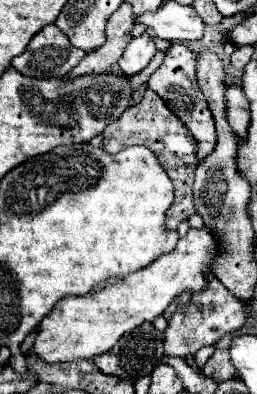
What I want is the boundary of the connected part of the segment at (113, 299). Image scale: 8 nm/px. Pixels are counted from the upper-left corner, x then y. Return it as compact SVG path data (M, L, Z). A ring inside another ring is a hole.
M189 229L189 233L179 239L175 251L161 255L149 267L127 277L107 279L83 297L63 297L41 321L35 343L27 355L37 355L45 363L63 363L73 359L93 359L95 355L105 353L123 333L159 317L183 291L205 289L205 273L211 273L211 255L217 255L217 251L215 237L209 229Z

